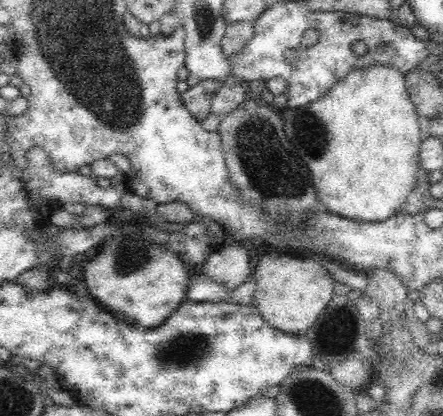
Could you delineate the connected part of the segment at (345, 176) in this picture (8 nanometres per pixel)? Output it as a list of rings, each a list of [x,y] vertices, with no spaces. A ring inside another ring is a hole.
[[[374,65],[348,73],[325,97],[306,107],[304,115],[282,113],[284,131],[302,157],[316,187],[316,198],[328,212],[346,219],[374,223],[400,212],[412,189],[415,189],[421,167],[419,116],[406,90],[406,75],[386,65]]]

